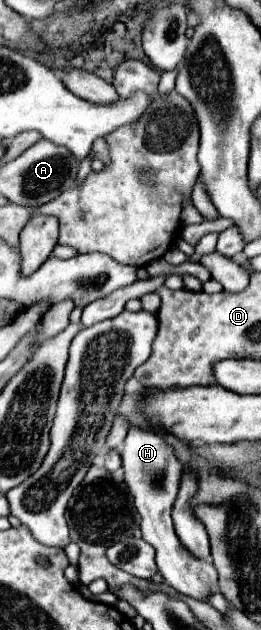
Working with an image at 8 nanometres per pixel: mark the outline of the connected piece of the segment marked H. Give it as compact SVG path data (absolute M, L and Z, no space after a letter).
M132 426L128 430L128 436L124 440L120 456L122 456L122 468L124 468L124 482L126 482L128 490L132 492L136 510L142 518L142 522L140 522L142 538L148 544L152 544L156 550L158 572L162 574L164 582L170 584L180 594L186 594L186 596L206 602L212 588L216 588L214 582L218 582L216 570L210 560L196 558L194 554L190 554L184 548L184 544L178 540L178 536L174 532L174 524L172 524L172 516L170 516L172 504L174 504L174 498L178 492L180 474L182 474L182 464L174 456L174 448L156 430Z

